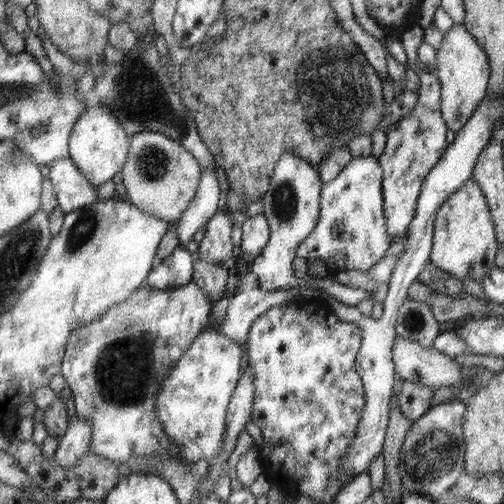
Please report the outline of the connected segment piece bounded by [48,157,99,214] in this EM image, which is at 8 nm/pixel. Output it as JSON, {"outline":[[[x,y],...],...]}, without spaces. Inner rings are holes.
{"outline":[[[71,157],[57,160],[57,163],[49,167],[48,178],[55,185],[59,206],[64,214],[92,206],[99,200],[97,187],[77,168]]]}

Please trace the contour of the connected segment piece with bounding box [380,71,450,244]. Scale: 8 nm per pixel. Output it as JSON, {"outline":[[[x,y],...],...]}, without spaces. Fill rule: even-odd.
{"outline":[[[434,73],[420,74],[421,88],[415,110],[399,122],[387,127],[387,144],[381,155],[380,164],[384,168],[384,209],[388,220],[388,233],[392,242],[399,242],[408,232],[418,207],[418,200],[427,175],[437,167],[445,155],[449,127],[441,112],[442,86]]]}

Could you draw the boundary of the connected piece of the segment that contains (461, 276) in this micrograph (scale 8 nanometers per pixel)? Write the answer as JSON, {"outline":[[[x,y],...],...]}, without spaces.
{"outline":[[[475,179],[468,180],[442,204],[437,213],[431,260],[459,280],[481,283],[496,267],[495,254],[499,252],[499,247],[496,224],[487,197]]]}

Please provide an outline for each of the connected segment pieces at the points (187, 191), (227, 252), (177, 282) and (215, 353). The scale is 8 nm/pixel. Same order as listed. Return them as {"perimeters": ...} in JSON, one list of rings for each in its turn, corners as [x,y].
{"perimeters":[[[[146,130],[132,136],[132,150],[122,173],[125,197],[142,212],[169,223],[188,210],[198,194],[203,168],[190,150],[162,132]]],[[[228,209],[219,211],[205,226],[206,235],[199,243],[198,250],[203,260],[223,263],[236,253],[235,244],[231,240],[233,222],[231,222],[230,213]]],[[[179,247],[163,262],[156,263],[146,286],[159,290],[175,290],[187,286],[194,277],[195,258],[185,247]]],[[[205,329],[175,369],[161,381],[157,393],[159,422],[165,434],[182,448],[181,453],[194,463],[201,458],[210,463],[224,451],[229,406],[242,376],[239,372],[243,354],[235,339],[224,332]]]]}

